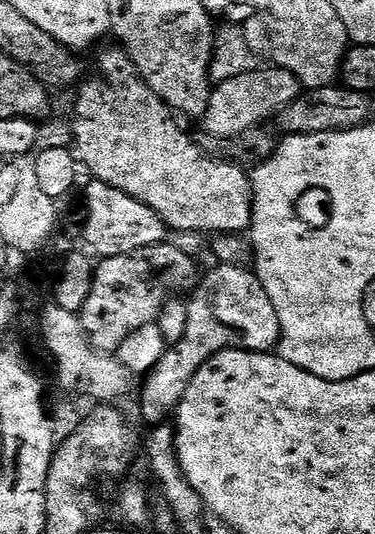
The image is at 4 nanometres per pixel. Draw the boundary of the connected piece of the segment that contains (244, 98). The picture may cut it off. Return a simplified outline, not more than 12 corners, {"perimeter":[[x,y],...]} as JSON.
{"perimeter":[[280,68],[212,87],[204,133],[239,136],[302,97]]}

